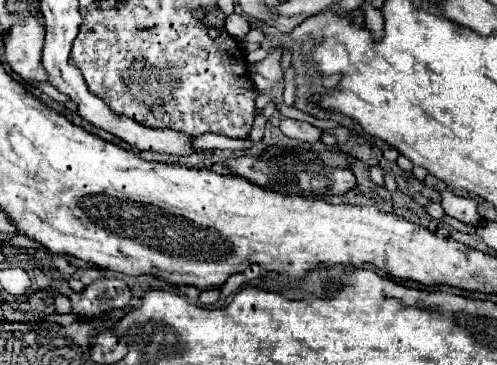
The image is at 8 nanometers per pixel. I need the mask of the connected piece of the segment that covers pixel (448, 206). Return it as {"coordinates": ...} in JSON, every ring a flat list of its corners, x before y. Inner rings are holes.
{"coordinates":[[444,190,442,192,442,208,446,210,448,216,460,220,460,222,466,222,466,224,474,224,480,216,478,216,478,202,472,200,472,198,464,198,464,196,458,196,454,194,452,190]]}

